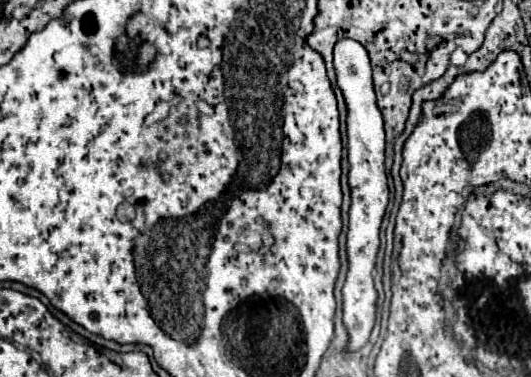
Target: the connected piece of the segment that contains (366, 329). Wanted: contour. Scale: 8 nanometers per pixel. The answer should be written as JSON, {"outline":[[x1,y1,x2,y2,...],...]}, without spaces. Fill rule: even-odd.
{"outline":[[341,39,335,45,335,73,337,85,347,101,347,151,349,151,349,185,351,185,351,209,349,209,349,233,347,233,347,257,349,273,343,285,343,323,349,331,349,349,361,349,371,335,377,317,377,289,373,285,373,269,379,251,379,229,387,209,389,187,383,169,385,159,385,131,381,111,375,103,375,91,371,81,371,65,367,51,353,39]]}

